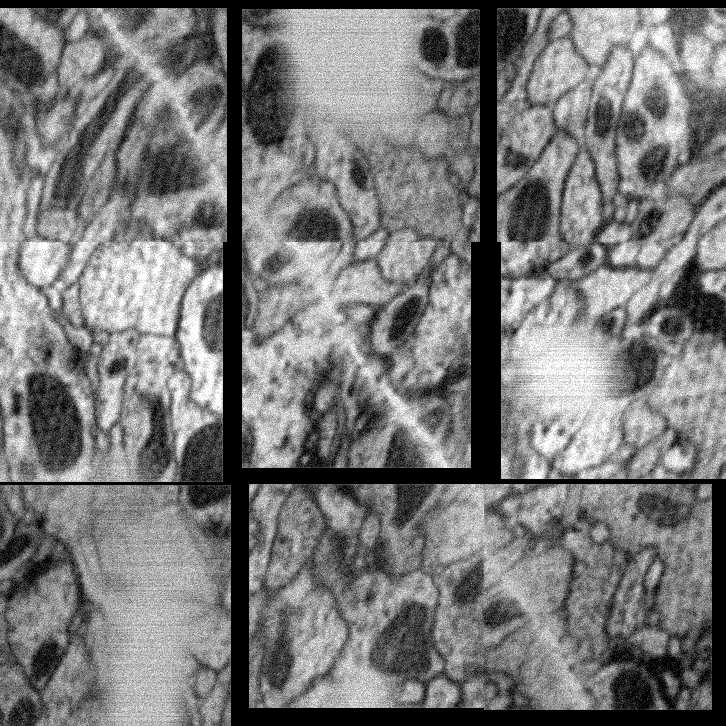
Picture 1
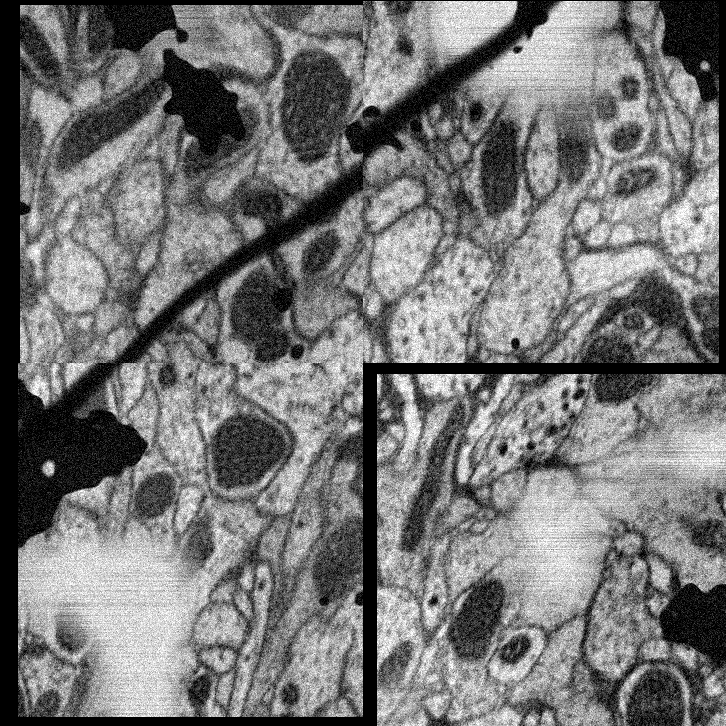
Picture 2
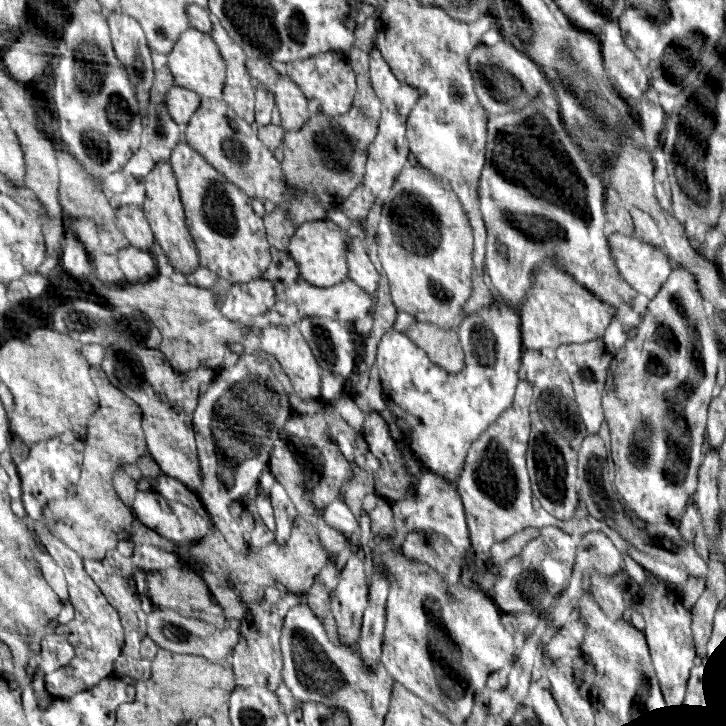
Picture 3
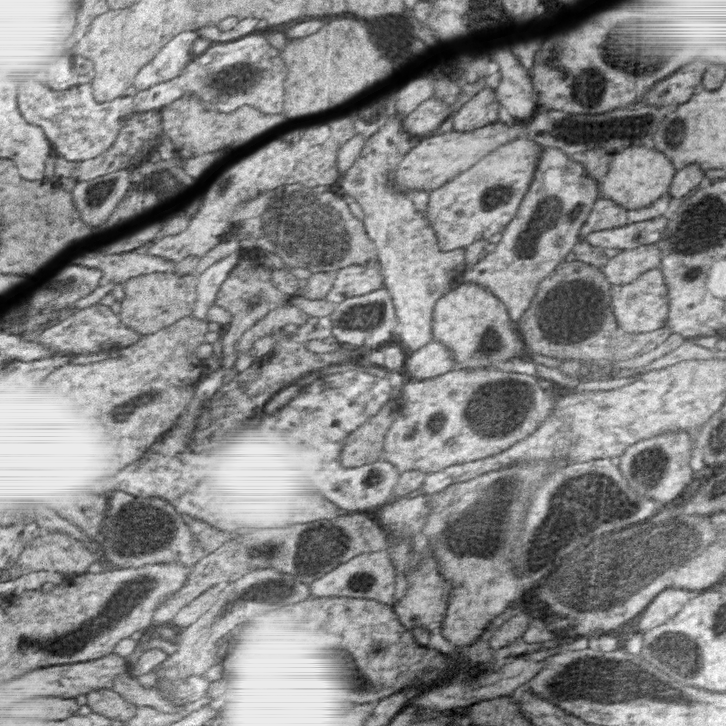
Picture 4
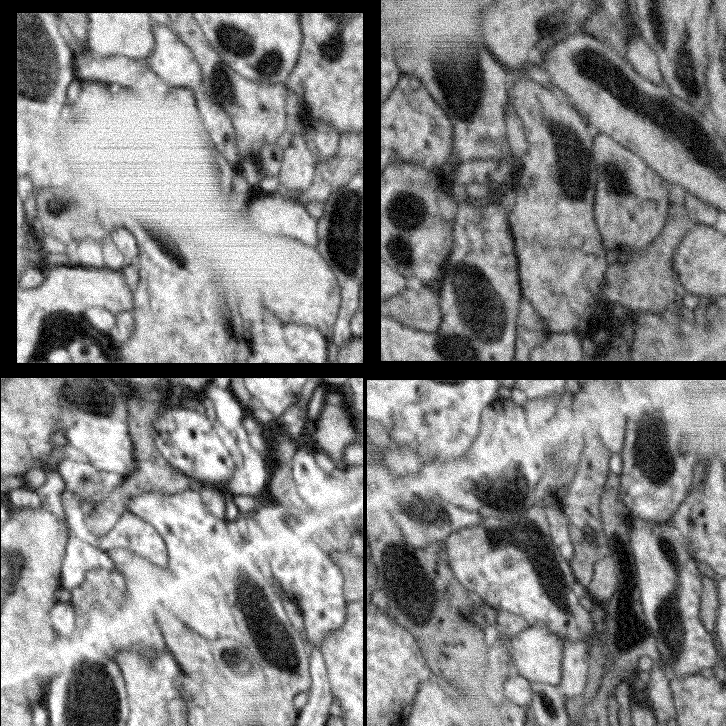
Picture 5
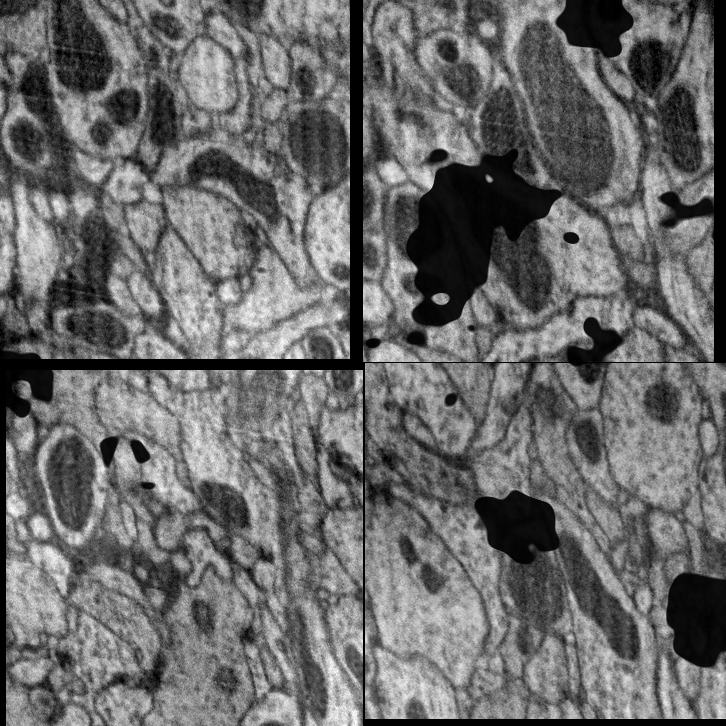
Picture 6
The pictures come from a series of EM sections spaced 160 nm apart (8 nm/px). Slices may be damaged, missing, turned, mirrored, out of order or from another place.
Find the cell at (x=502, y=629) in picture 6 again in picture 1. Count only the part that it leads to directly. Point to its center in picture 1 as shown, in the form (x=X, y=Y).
(x=209, y=467)

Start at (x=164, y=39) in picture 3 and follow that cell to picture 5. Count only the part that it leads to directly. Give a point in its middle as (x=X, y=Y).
(x=118, y=26)

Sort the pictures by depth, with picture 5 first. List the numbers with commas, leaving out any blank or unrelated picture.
5, 2, 1, 3, 4, 6

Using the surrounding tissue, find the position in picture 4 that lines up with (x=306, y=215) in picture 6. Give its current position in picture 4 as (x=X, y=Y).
(x=499, y=299)

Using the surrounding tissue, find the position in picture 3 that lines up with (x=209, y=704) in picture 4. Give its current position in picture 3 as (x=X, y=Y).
(x=699, y=532)

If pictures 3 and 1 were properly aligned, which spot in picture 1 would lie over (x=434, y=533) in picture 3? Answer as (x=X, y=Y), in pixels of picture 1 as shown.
(x=293, y=507)

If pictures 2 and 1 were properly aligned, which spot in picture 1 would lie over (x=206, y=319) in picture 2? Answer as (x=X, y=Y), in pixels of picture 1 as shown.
(x=176, y=321)

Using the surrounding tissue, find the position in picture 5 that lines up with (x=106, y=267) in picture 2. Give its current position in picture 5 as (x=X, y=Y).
(x=656, y=253)

